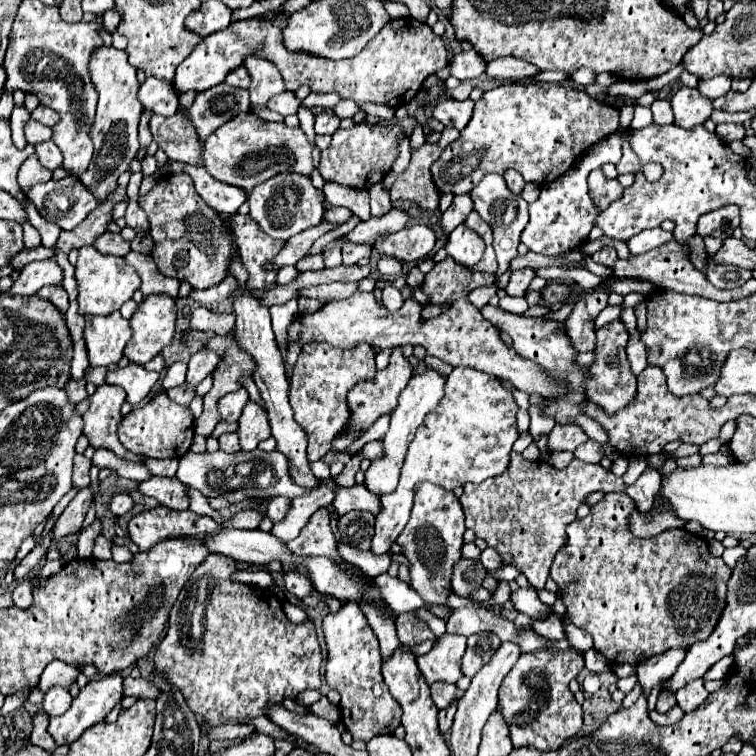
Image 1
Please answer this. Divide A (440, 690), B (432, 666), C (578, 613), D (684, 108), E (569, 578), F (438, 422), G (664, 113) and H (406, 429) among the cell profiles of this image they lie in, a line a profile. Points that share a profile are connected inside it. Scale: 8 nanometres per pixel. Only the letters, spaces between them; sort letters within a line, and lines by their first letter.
A
B
C E
D
F
G
H

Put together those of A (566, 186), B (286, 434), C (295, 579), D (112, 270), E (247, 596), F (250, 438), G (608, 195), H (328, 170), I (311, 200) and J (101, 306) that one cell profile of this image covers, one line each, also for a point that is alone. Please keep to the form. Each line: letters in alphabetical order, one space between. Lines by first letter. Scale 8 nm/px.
A
B
C
D J
E
F
G
H
I

